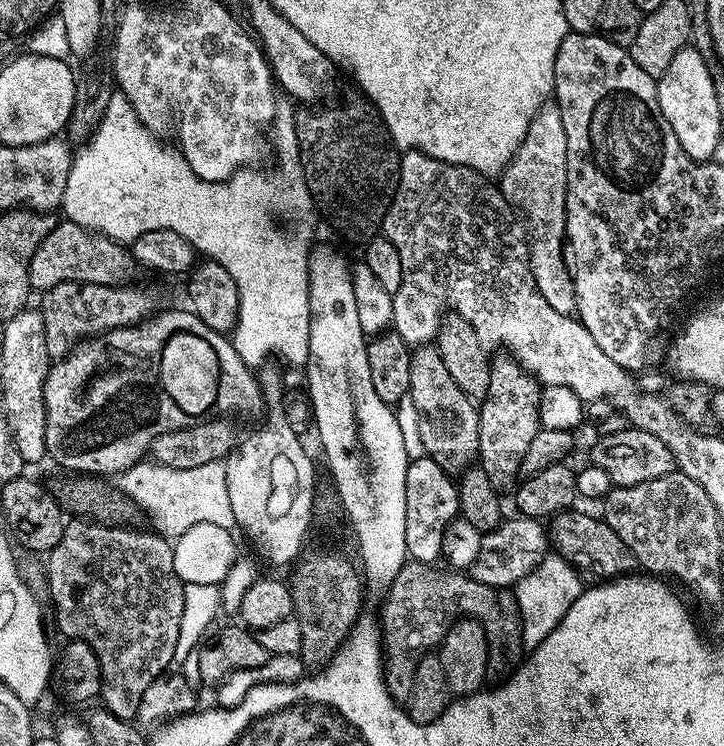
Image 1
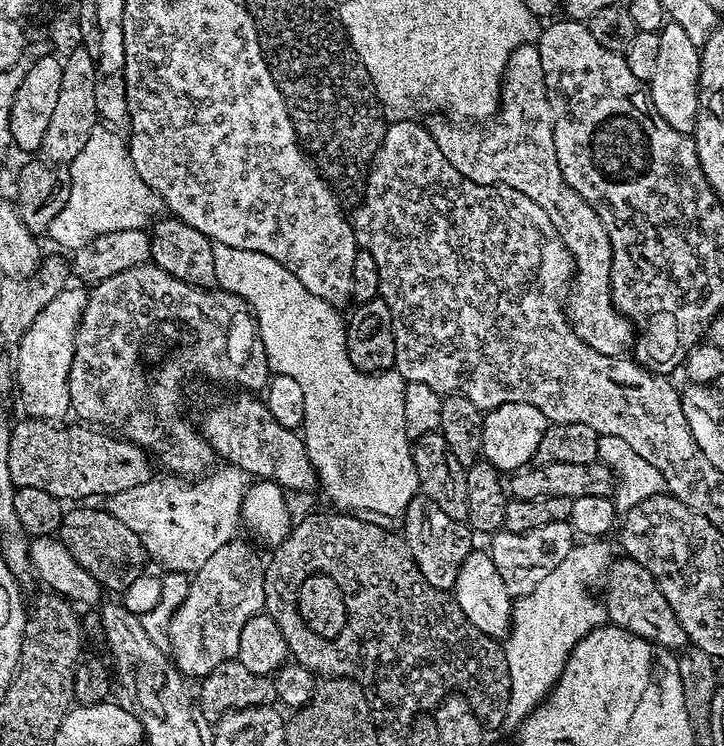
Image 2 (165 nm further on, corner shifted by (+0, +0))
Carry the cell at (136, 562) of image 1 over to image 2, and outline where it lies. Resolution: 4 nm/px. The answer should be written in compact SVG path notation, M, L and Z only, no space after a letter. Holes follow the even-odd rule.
M72 506L65 511L64 521L60 524L58 539L66 550L73 555L79 564L99 582L106 581L108 568L116 572L128 571L135 573L144 563L149 563L150 557L142 546L138 534L130 530L118 518L114 518L103 507L84 508L88 506Z

